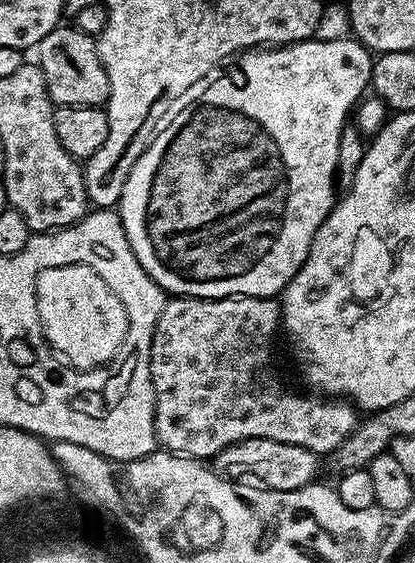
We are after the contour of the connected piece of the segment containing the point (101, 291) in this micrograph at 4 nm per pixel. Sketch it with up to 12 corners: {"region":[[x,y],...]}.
{"region":[[87,263],[37,277],[48,345],[76,371],[105,367],[128,313]]}

